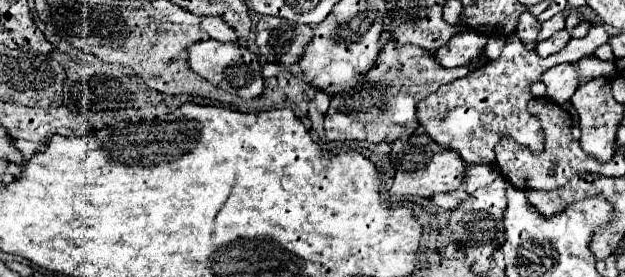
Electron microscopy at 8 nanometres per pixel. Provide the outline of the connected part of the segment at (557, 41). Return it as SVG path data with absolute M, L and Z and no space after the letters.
M561 30L561 32L555 32L551 38L547 38L547 40L543 40L543 42L539 42L537 44L537 48L535 48L535 52L539 54L539 56L551 56L551 54L555 54L555 52L559 52L559 50L563 50L565 48L565 44L571 40L571 36L565 32L565 30Z

